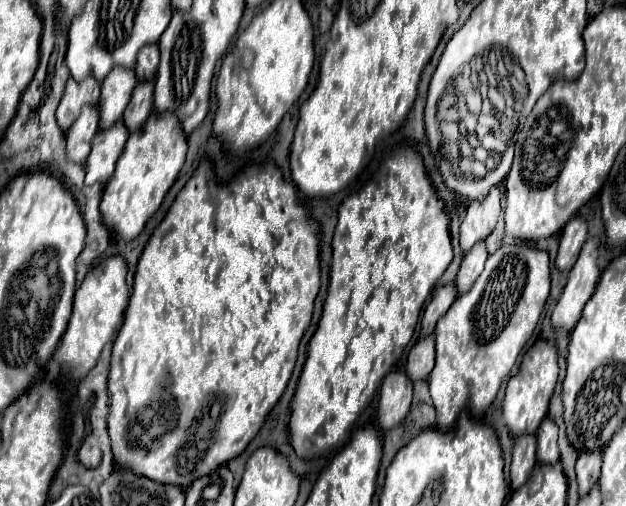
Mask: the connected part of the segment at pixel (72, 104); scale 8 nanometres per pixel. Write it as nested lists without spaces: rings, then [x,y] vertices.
[[[88,75],[80,83],[74,79],[68,79],[64,97],[62,97],[58,111],[56,111],[56,119],[58,119],[60,129],[66,131],[80,115],[80,109],[84,105],[96,105],[98,97],[100,97],[100,85],[92,75]]]

